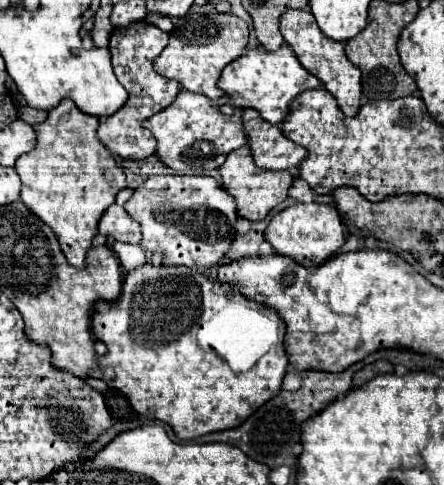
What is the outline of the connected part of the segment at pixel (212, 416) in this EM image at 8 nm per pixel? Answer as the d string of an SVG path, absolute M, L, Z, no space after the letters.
M146 262L140 270L128 272L124 278L120 300L116 304L98 302L94 308L92 330L96 338L108 346L108 352L98 358L100 366L92 374L92 378L104 380L110 388L116 388L124 396L128 396L132 408L138 414L170 424L180 440L192 440L210 432L236 428L264 402L280 392L288 366L288 354L284 350L284 344L278 342L270 348L270 354L266 354L266 358L258 360L258 366L254 366L254 370L248 370L246 374L234 374L216 352L200 350L196 338L198 322L202 322L202 314L206 314L206 310L214 310L214 302L226 302L226 298L230 298L228 284L210 280L204 274L192 272L184 266L154 268Z

